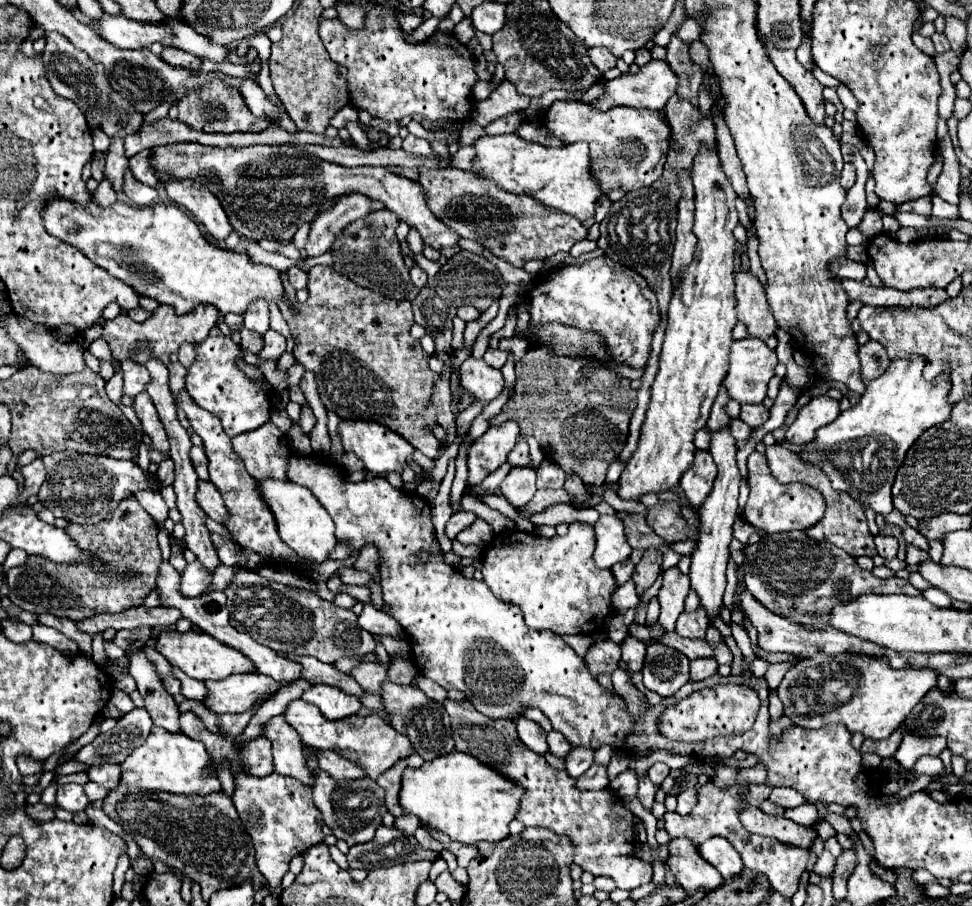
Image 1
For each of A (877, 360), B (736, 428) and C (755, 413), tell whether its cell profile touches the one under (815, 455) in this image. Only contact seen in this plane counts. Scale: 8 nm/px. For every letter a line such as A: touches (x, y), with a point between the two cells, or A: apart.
A: touches (881, 374)
B: apart
C: apart

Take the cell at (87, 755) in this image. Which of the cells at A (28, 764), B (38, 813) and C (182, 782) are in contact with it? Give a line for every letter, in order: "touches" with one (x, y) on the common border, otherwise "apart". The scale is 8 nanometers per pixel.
A: apart
B: apart
C: touches (139, 746)

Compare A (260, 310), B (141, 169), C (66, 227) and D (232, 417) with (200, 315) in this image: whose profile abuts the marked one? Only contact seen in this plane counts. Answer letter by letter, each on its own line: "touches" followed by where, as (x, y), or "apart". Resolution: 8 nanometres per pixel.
A: apart
B: apart
C: touches (192, 309)
D: touches (207, 336)

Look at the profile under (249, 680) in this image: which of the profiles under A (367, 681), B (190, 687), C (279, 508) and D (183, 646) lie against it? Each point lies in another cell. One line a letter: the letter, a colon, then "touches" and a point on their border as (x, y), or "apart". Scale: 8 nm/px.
A: apart
B: touches (205, 692)
C: apart
D: touches (228, 675)

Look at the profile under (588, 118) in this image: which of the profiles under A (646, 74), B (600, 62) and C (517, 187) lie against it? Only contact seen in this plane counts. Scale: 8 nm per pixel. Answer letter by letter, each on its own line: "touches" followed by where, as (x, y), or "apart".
A: touches (624, 106)
B: apart
C: touches (589, 162)

